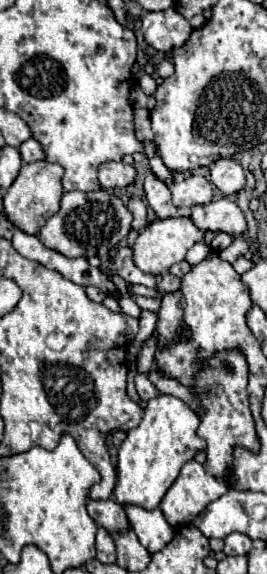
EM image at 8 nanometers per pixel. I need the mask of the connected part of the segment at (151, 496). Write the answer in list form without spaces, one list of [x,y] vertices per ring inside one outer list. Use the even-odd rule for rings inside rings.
[[[157,396],[145,406],[143,420],[137,428],[127,432],[127,440],[119,446],[117,454],[117,484],[113,498],[119,504],[133,504],[153,510],[171,488],[179,470],[199,450],[205,448],[205,440],[197,436],[199,416],[175,396]]]

